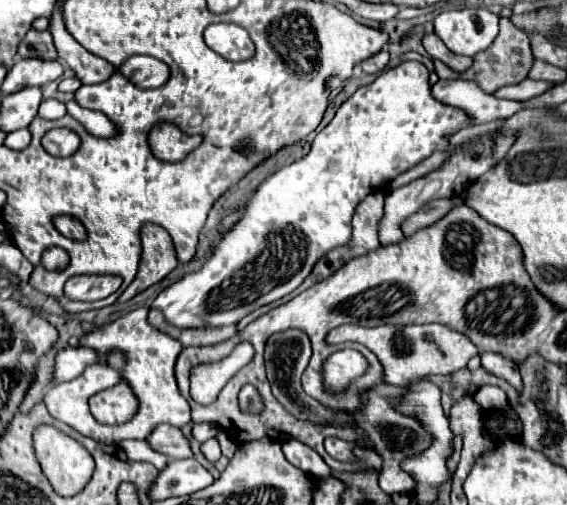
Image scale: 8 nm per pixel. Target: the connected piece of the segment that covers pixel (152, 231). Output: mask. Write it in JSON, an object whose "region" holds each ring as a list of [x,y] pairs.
{"region":[[[145,224],[141,230],[141,264],[131,286],[121,294],[119,302],[127,302],[135,294],[147,290],[149,286],[163,280],[175,266],[175,250],[169,234],[157,224]]]}

